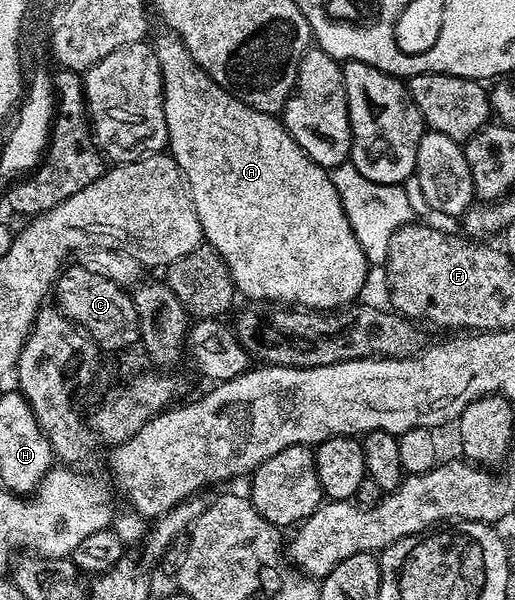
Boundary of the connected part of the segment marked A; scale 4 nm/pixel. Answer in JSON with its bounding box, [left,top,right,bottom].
[154,35,368,311]

